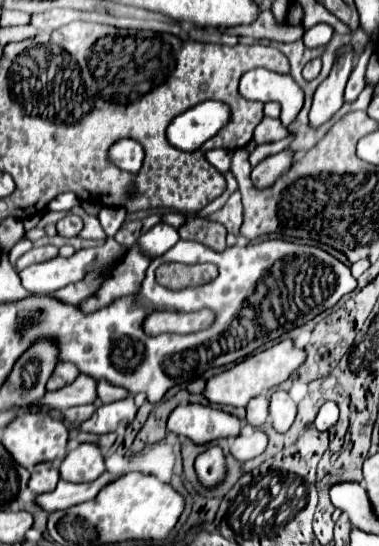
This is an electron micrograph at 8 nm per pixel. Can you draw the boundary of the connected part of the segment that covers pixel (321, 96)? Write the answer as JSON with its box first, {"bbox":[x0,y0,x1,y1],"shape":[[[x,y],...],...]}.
{"bbox":[309,51,353,129],"shape":[[[339,51],[337,61],[329,77],[317,87],[313,107],[309,113],[309,125],[313,129],[327,123],[343,105],[343,89],[353,69],[353,51]]]}

